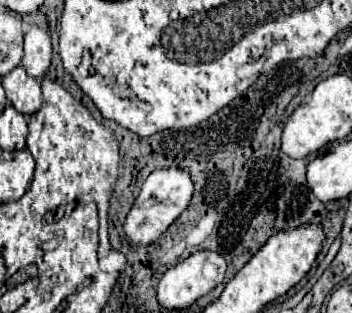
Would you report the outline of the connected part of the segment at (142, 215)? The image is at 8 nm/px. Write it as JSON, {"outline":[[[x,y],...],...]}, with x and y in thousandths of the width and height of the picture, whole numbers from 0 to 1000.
{"outline":[[[483,530],[483,537],[455,537],[438,543],[403,588],[398,620],[358,696],[352,716],[352,748],[364,760],[369,780],[432,780],[455,760],[460,741],[472,741],[472,728],[528,671],[528,658],[545,639],[545,613],[551,613],[551,581],[540,569],[540,556],[506,530]]]}

